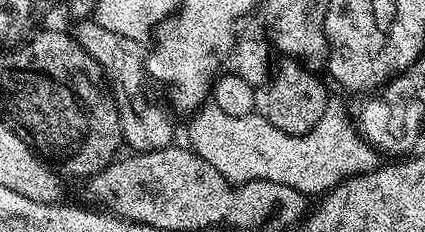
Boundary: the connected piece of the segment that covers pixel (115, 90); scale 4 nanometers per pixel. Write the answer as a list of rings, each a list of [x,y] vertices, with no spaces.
[[[84,18],[74,29],[76,41],[98,62],[110,85],[112,96],[116,100],[116,109],[120,119],[120,135],[123,143],[128,144],[133,153],[153,152],[169,147],[172,140],[172,120],[160,108],[151,108],[144,97],[144,80],[146,81],[146,48],[134,38],[126,38],[126,34],[114,34],[114,30],[106,30],[94,18]]]

